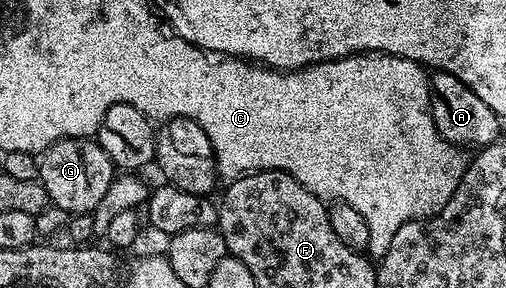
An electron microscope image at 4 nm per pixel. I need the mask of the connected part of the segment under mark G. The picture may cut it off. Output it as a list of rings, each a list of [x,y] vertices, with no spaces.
[[[62,138],[39,155],[40,177],[49,203],[73,214],[92,214],[114,177],[110,156],[92,138]]]

